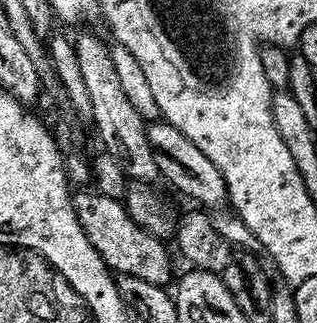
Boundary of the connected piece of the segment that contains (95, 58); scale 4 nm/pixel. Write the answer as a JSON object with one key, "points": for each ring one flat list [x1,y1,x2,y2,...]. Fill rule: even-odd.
{"points":[[82,33,73,38,76,60,80,62,80,71,88,90,88,100,92,103,89,120,94,121,94,129,102,140,101,148,112,155,116,163,126,172,131,181,159,180,156,159,152,151,152,143,148,143,146,118,132,107,128,95,124,95,124,87,120,84,120,75,116,75,116,65,112,63,111,46,105,45,94,33]]}

